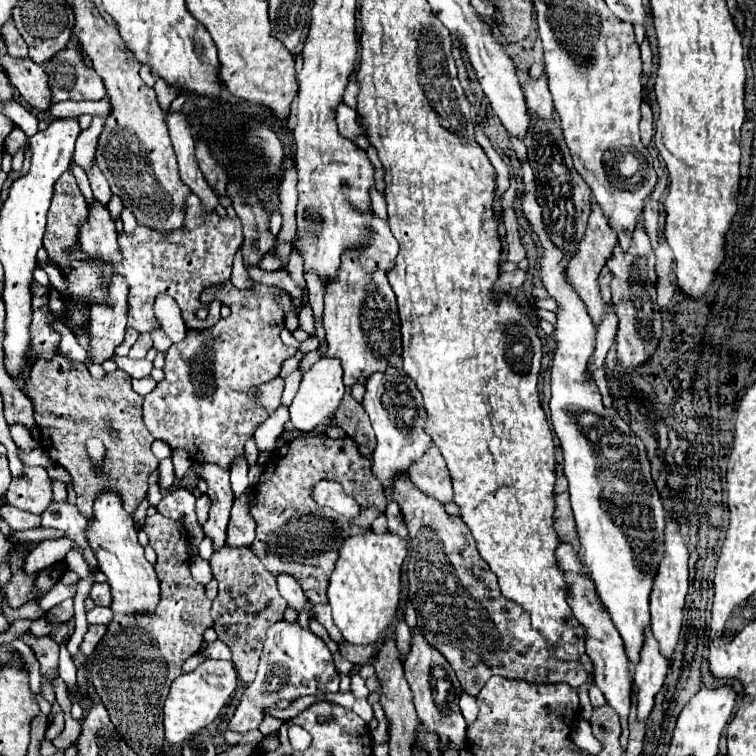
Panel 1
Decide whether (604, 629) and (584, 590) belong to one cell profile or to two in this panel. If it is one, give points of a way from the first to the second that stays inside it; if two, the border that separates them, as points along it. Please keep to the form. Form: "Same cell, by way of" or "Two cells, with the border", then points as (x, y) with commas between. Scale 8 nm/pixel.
Same cell, by way of (595, 606)

